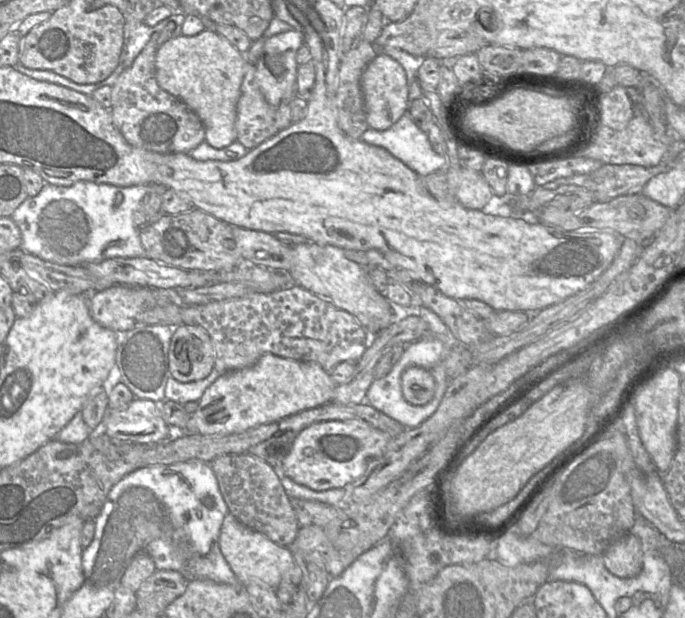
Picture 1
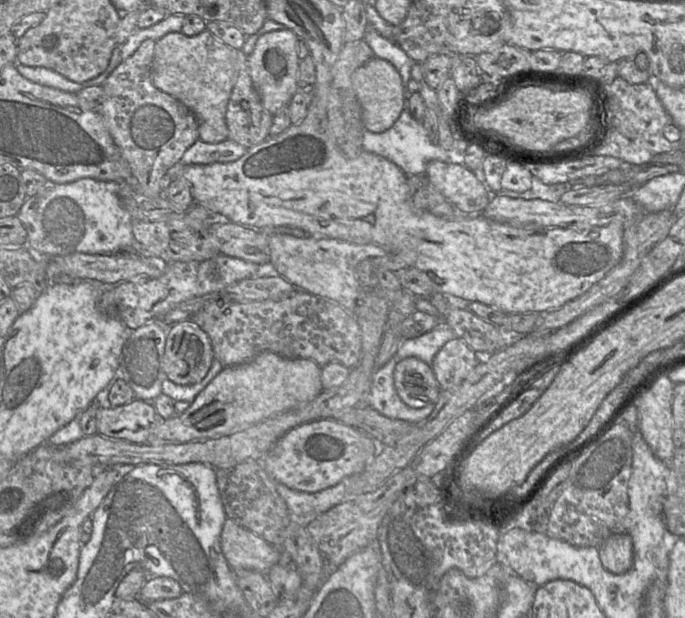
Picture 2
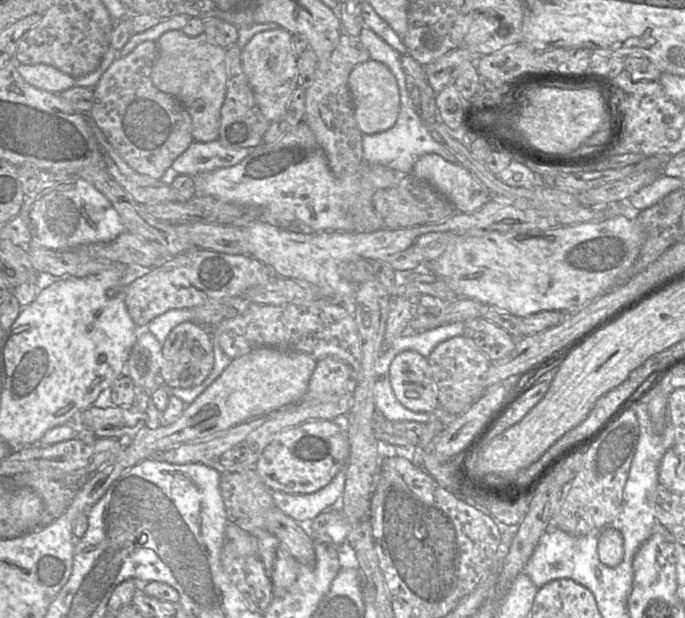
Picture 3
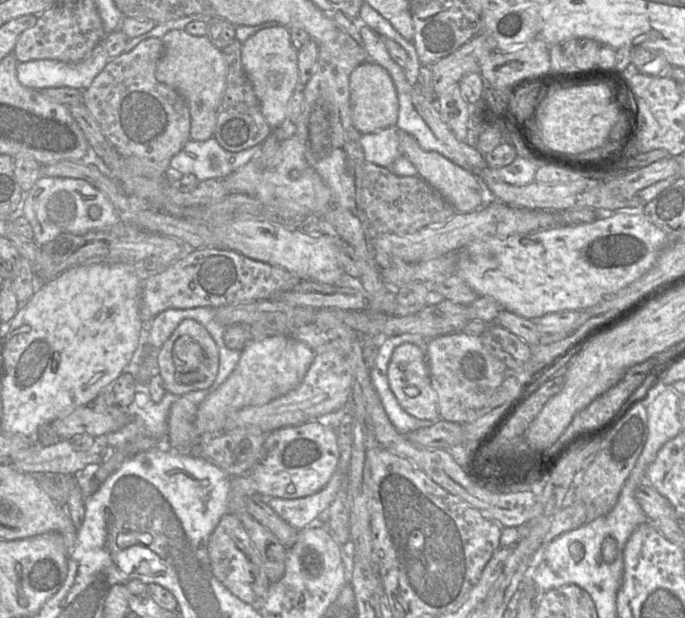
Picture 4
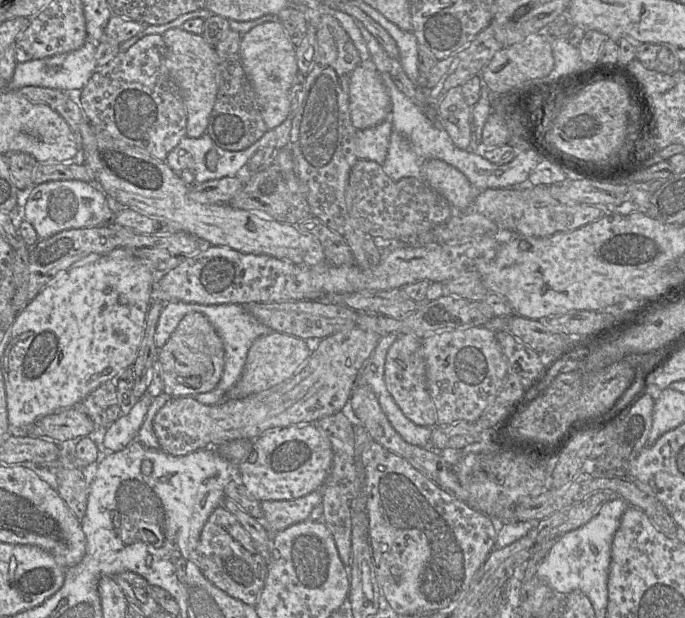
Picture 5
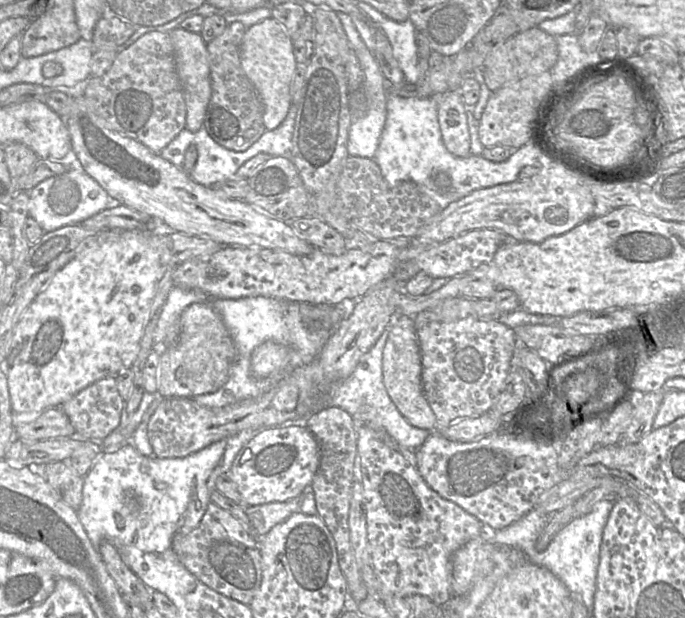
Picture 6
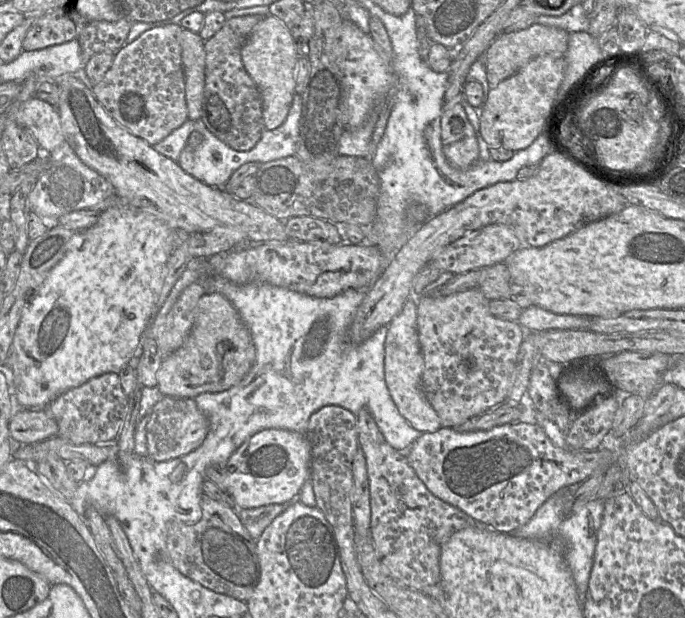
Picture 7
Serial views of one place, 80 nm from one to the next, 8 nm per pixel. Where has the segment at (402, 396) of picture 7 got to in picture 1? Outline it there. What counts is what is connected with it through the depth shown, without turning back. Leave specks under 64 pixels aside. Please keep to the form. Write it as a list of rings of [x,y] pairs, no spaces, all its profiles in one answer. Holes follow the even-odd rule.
[[[417,366],[407,368],[401,375],[401,391],[409,404],[427,404],[435,393],[435,380],[430,370]]]

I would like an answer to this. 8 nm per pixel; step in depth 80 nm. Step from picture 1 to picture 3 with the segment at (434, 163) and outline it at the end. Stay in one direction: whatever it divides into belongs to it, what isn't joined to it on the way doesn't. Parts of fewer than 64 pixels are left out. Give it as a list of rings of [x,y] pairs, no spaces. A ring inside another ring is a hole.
[[[407,87],[404,89],[405,92],[399,90],[400,111],[394,126],[384,132],[362,135],[364,163],[385,166],[401,174],[411,174],[416,160],[424,154],[438,154],[453,164],[459,164],[450,151],[432,138],[426,124],[413,108]]]

